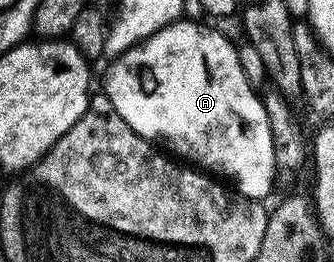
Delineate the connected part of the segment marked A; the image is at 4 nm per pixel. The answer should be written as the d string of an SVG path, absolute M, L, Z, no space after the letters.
M202 21L172 22L144 42L129 47L110 63L105 93L113 108L117 108L117 116L121 116L133 132L148 142L164 142L172 155L180 154L175 156L184 163L226 180L244 198L267 200L271 185L277 179L269 116L263 107L262 97L252 88L249 80L245 80L245 72L241 72L236 43L230 42L221 31L210 25L203 25Z

